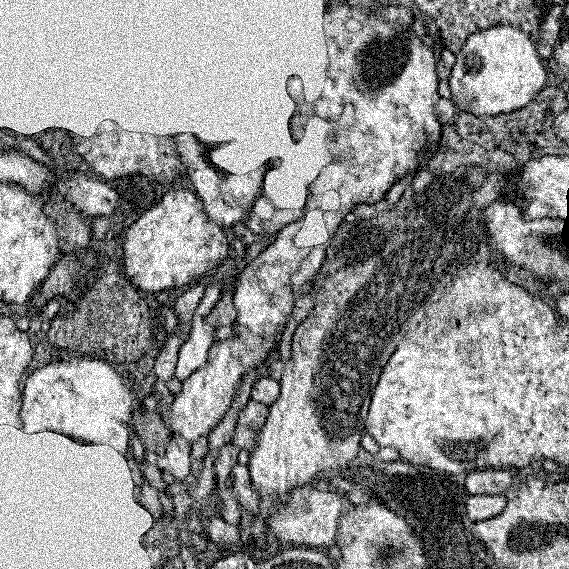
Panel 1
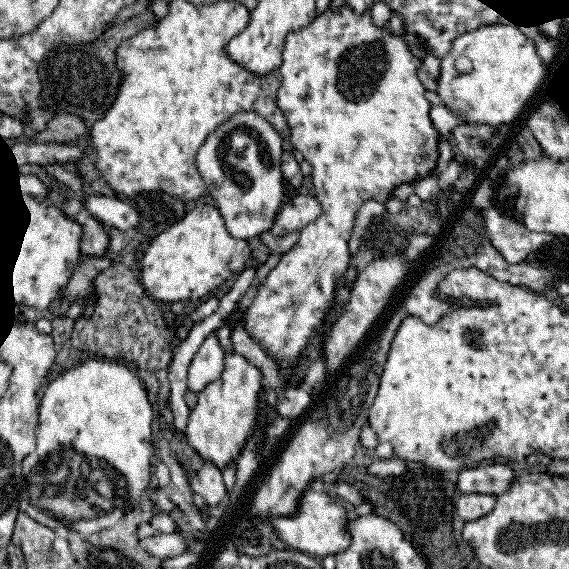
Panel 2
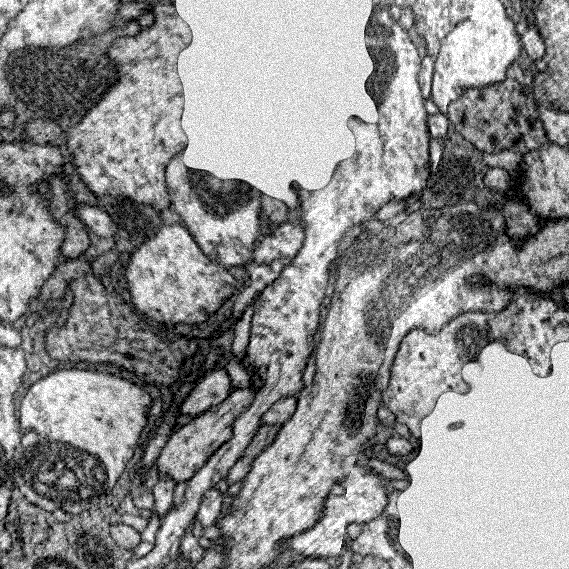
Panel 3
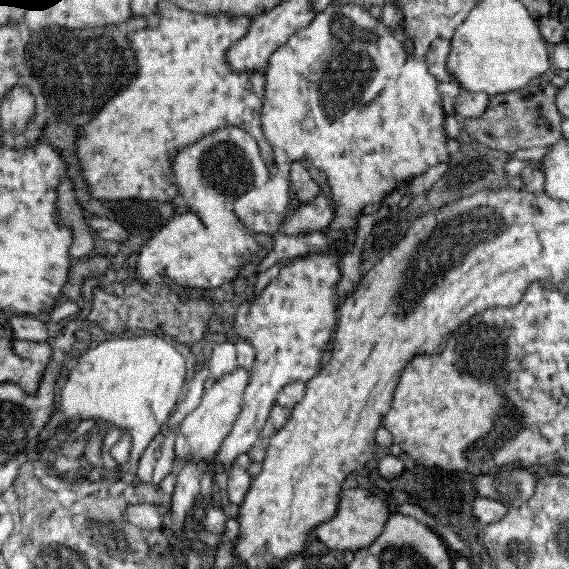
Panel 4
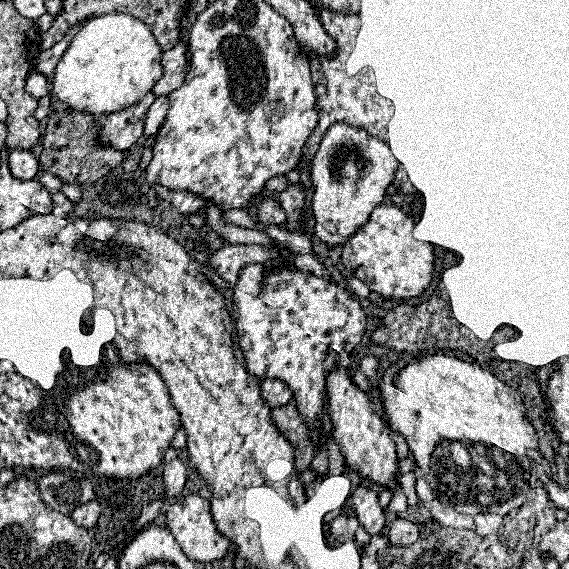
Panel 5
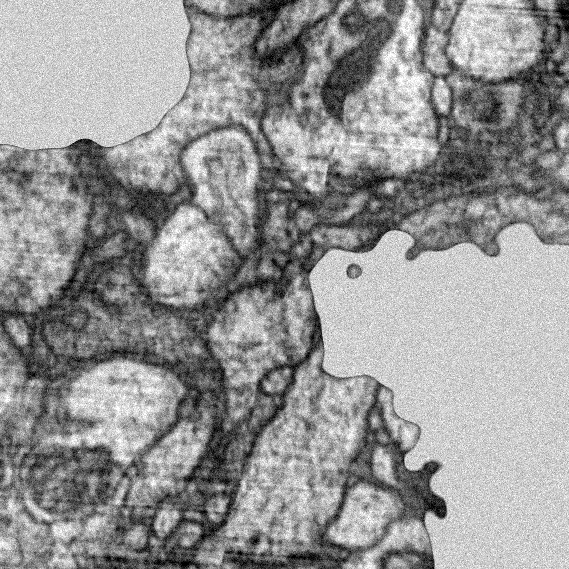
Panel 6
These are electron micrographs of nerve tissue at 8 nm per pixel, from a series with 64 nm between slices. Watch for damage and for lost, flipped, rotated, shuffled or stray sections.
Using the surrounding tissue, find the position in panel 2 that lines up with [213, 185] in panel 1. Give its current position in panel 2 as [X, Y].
[236, 200]

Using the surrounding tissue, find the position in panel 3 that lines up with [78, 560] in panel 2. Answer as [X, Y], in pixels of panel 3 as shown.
[68, 538]

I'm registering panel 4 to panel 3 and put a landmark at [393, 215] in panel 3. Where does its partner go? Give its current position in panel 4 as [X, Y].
[409, 192]

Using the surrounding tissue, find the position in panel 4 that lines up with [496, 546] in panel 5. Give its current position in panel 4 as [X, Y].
[55, 522]

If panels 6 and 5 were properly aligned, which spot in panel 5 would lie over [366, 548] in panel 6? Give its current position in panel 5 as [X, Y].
[190, 561]

